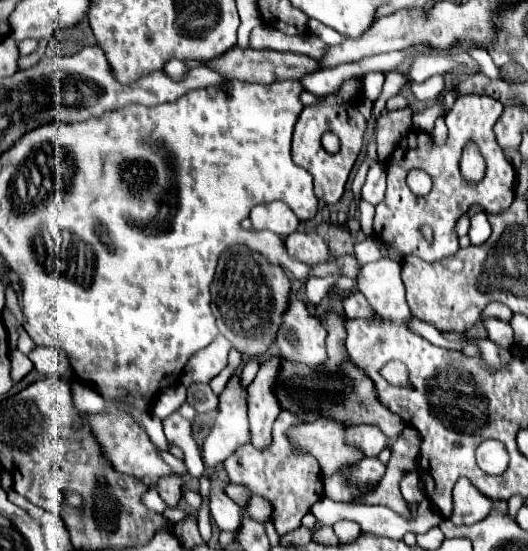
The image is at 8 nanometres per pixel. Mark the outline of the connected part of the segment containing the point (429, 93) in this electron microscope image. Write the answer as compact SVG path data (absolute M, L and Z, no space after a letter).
M435 75L422 83L417 83L408 76L408 84L418 100L431 101L439 97L445 87L445 79L442 75Z

